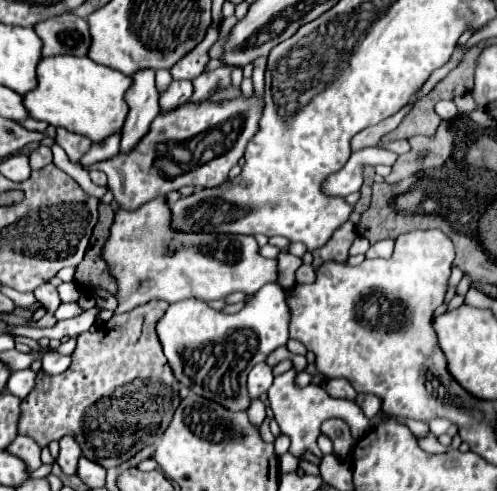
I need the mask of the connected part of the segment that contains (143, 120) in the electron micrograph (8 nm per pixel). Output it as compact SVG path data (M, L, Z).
M140 71L134 75L134 85L128 89L126 103L130 107L128 123L124 123L120 153L128 153L140 143L140 139L150 131L150 123L160 113L160 95L154 85L154 71Z

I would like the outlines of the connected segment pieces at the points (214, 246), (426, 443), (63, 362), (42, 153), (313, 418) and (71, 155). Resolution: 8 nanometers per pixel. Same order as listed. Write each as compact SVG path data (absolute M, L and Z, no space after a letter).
M152 199L152 203L144 203L144 207L136 211L116 211L110 239L102 249L102 257L110 265L110 273L118 281L118 309L116 313L132 311L138 305L144 305L152 299L164 299L168 303L184 301L184 299L200 299L214 301L224 299L230 293L242 291L244 295L254 295L266 283L280 283L278 263L276 259L266 259L258 253L258 243L248 235L188 235L170 229L170 209L164 201Z
M430 433L426 439L420 439L418 443L420 443L420 447L422 447L424 451L428 451L428 453L446 453L446 451L448 451L448 447L440 445L438 439L436 439L432 433Z
M48 353L48 355L44 355L42 363L44 363L42 371L46 375L56 375L56 373L62 373L70 365L70 357L64 357L58 353Z
M40 145L36 151L30 153L30 167L32 169L42 169L48 163L52 163L52 151L50 151L50 147Z
M290 369L290 371L286 371L286 373L278 375L278 377L274 377L272 387L268 389L270 407L272 407L272 411L274 411L274 417L276 417L278 425L280 425L280 429L282 429L286 435L290 435L290 439L292 439L290 453L292 453L294 457L300 459L300 455L302 455L304 451L312 451L316 457L322 457L322 453L320 453L320 449L318 449L318 445L316 445L316 439L318 439L318 435L320 435L320 425L322 425L326 419L338 417L338 419L346 421L348 427L350 427L350 431L352 431L352 437L354 437L354 439L360 439L360 437L368 431L370 421L364 417L362 409L360 409L354 401L350 401L350 399L332 399L322 387L316 387L316 385L308 385L308 387L304 387L304 389L298 389L298 387L294 385L294 375L296 375L294 369Z
M56 129L56 143L66 151L68 159L72 163L78 163L80 157L90 149L92 141L84 135L76 135L76 133L70 133L68 129Z

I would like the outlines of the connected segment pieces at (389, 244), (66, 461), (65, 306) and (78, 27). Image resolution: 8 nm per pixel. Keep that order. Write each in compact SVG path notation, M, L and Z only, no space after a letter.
M384 239L384 241L374 243L368 249L366 257L388 257L388 255L392 255L392 251L394 251L394 241L392 239Z
M66 435L66 437L60 439L60 453L58 453L56 463L62 467L62 471L64 471L66 475L76 473L76 463L78 463L80 455L82 455L82 451L80 451L78 443L76 443L72 437Z
M62 303L54 315L56 315L56 319L60 321L60 319L78 317L78 315L82 315L82 313L84 313L84 309L82 309L78 303Z
M74 13L38 23L34 31L44 41L44 57L54 57L54 55L88 57L92 45L88 23L76 17Z

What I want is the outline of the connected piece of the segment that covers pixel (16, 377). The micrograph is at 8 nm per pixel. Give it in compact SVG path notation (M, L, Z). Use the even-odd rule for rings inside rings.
M32 369L14 371L12 379L8 381L6 391L10 391L12 395L24 399L24 395L28 395L28 391L34 389L34 383L36 383L36 371L32 371Z

